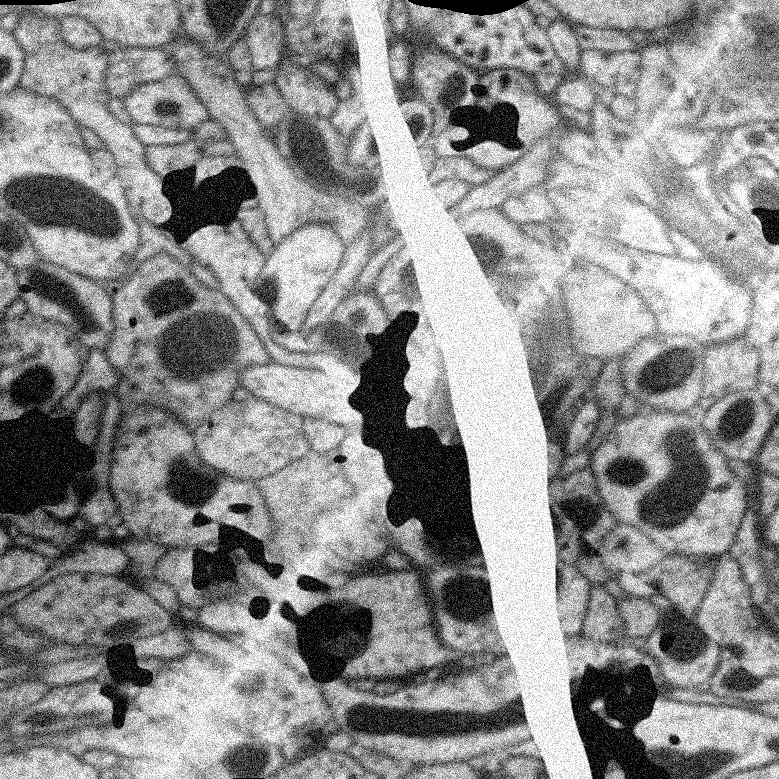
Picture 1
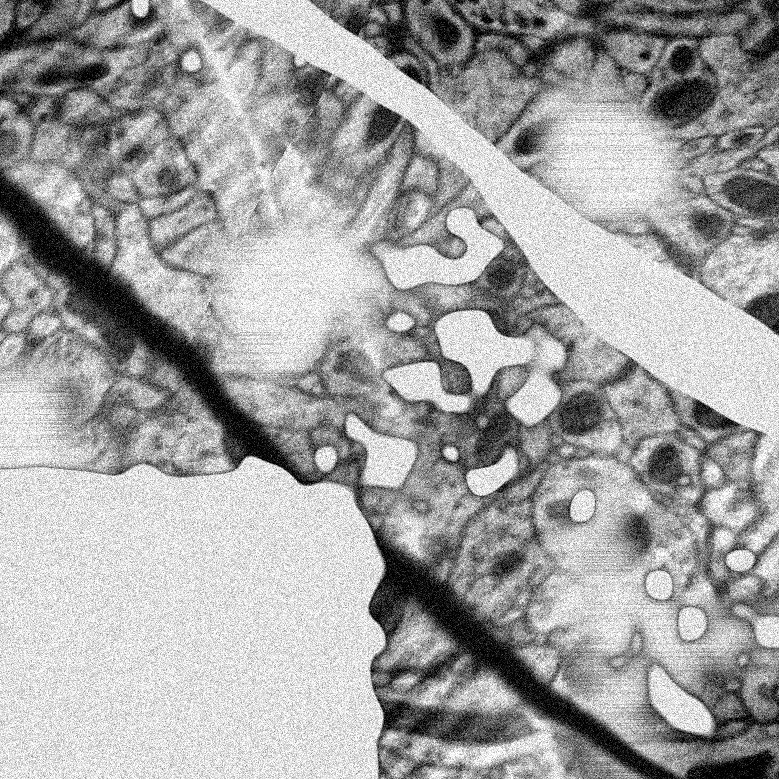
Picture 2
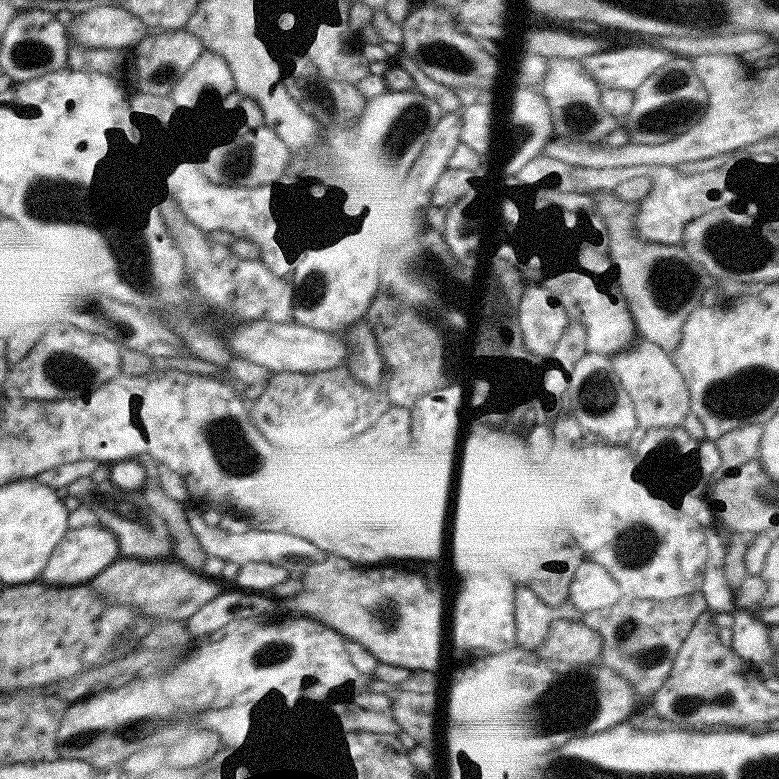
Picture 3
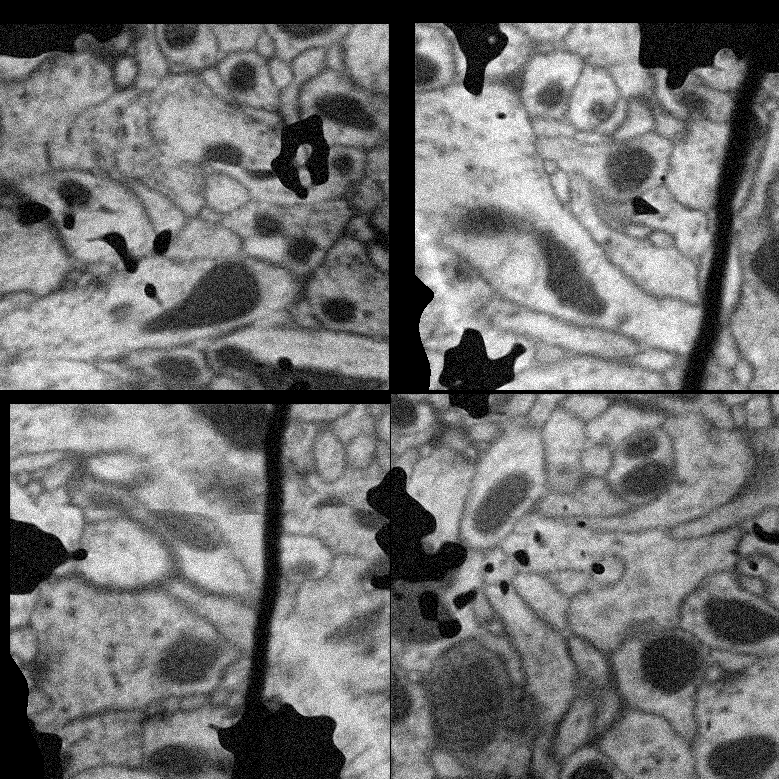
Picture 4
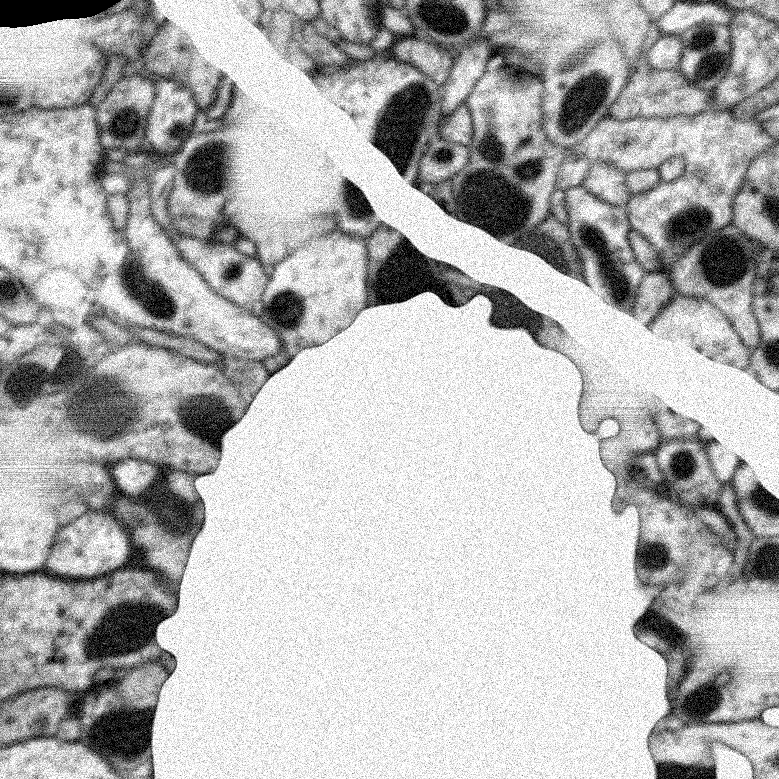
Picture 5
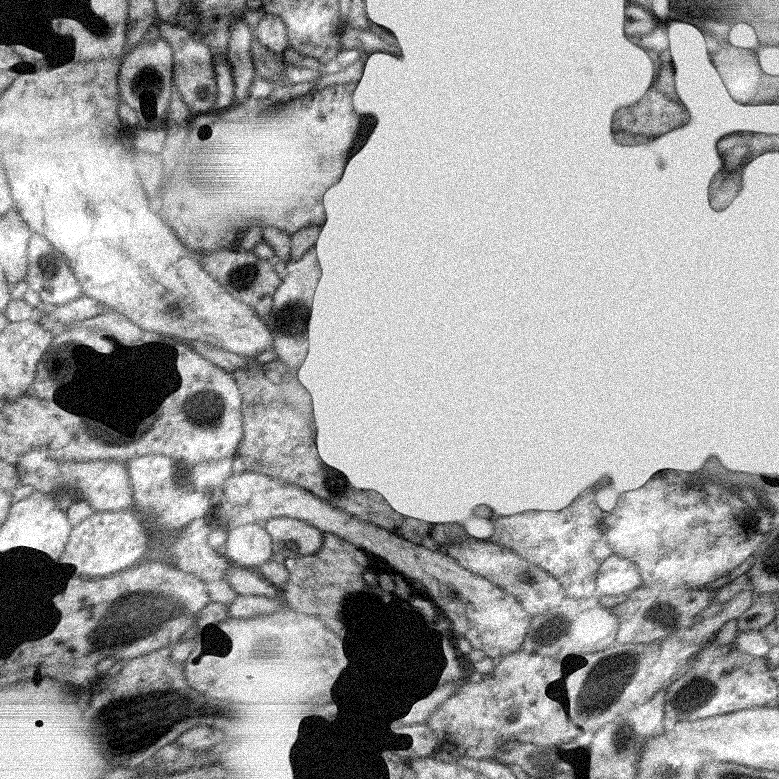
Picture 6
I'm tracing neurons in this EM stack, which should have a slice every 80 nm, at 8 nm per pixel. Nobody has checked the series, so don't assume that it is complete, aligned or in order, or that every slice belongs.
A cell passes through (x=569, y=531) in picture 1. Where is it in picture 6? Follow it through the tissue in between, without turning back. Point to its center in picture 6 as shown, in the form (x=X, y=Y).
(x=554, y=519)

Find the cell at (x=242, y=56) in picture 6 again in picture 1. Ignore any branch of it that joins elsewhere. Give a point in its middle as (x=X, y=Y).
(x=166, y=160)

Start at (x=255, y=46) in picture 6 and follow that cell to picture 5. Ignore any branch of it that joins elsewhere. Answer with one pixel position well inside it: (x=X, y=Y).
(x=322, y=50)

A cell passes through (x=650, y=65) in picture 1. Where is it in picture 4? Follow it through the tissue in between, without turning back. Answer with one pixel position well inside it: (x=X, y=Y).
(x=644, y=467)

